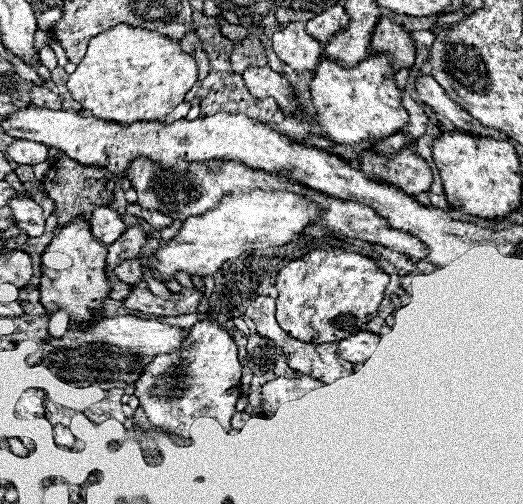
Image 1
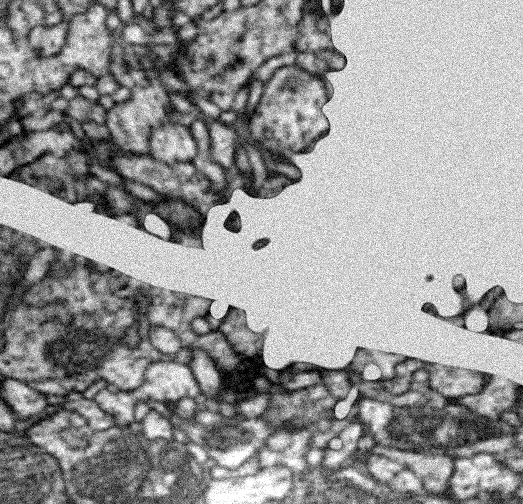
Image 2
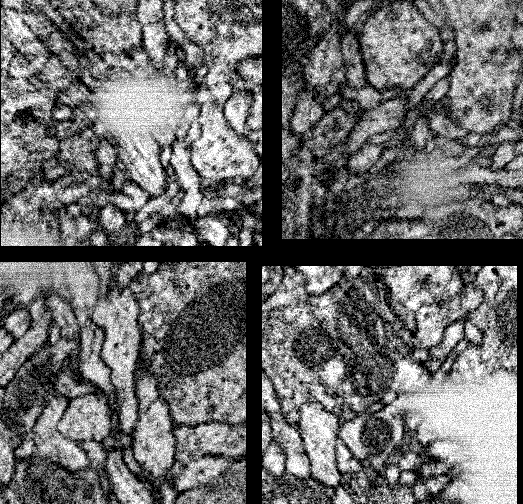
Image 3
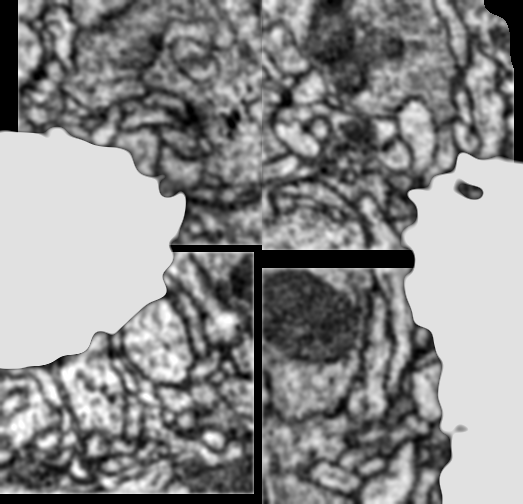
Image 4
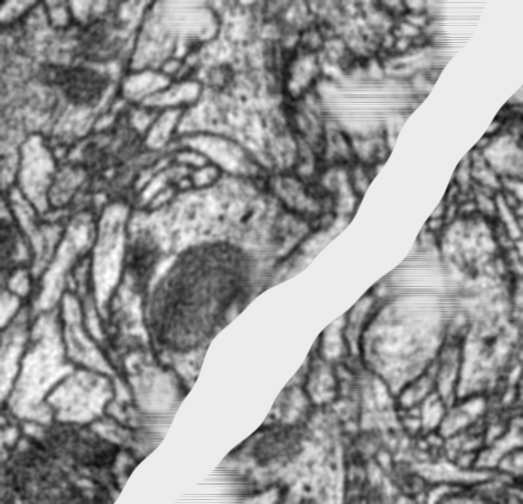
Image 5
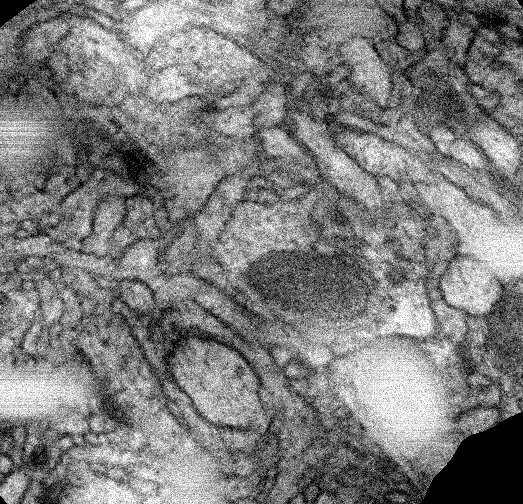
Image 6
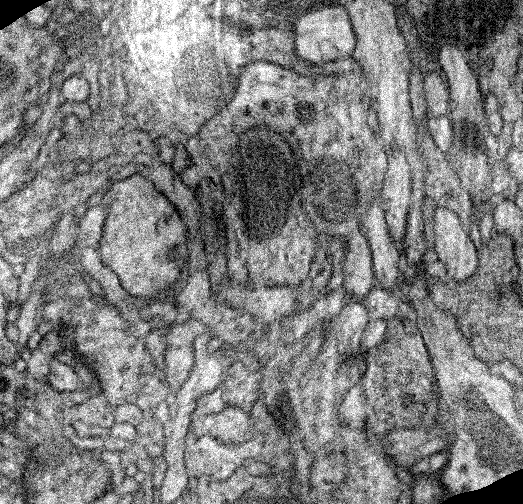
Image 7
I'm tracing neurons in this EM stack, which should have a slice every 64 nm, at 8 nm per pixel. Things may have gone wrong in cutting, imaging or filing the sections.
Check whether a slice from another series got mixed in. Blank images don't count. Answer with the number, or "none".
1

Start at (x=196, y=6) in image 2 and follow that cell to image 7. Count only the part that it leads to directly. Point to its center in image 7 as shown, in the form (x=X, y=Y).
(x=62, y=378)

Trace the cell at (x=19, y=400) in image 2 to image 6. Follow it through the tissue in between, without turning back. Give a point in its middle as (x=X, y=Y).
(x=101, y=1)

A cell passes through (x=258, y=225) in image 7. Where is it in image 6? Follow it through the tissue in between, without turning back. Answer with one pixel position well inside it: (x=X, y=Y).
(x=270, y=257)

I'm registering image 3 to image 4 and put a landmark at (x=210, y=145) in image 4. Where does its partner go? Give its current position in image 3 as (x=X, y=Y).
(x=47, y=131)

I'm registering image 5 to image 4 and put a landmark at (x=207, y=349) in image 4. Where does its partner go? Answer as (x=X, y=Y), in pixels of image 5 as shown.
(x=353, y=366)

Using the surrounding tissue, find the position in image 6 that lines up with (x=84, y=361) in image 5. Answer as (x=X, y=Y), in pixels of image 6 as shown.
(x=444, y=255)

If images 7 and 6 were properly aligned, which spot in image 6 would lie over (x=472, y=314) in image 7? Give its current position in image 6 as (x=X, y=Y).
(x=313, y=21)

